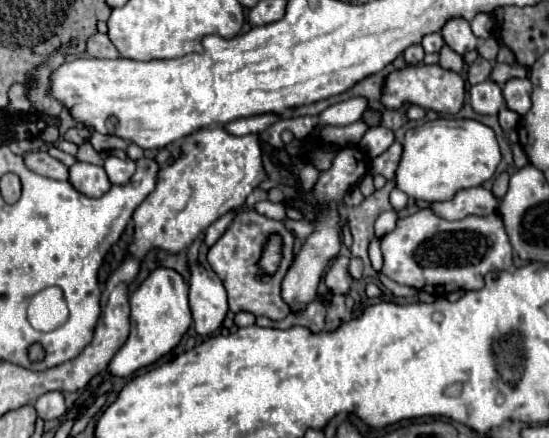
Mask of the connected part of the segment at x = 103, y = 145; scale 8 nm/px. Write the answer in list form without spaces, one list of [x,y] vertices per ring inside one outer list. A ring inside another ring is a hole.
[[[93,133],[91,135],[91,145],[95,151],[111,151],[111,149],[127,149],[127,141],[113,137],[113,135],[101,135],[101,133]]]

